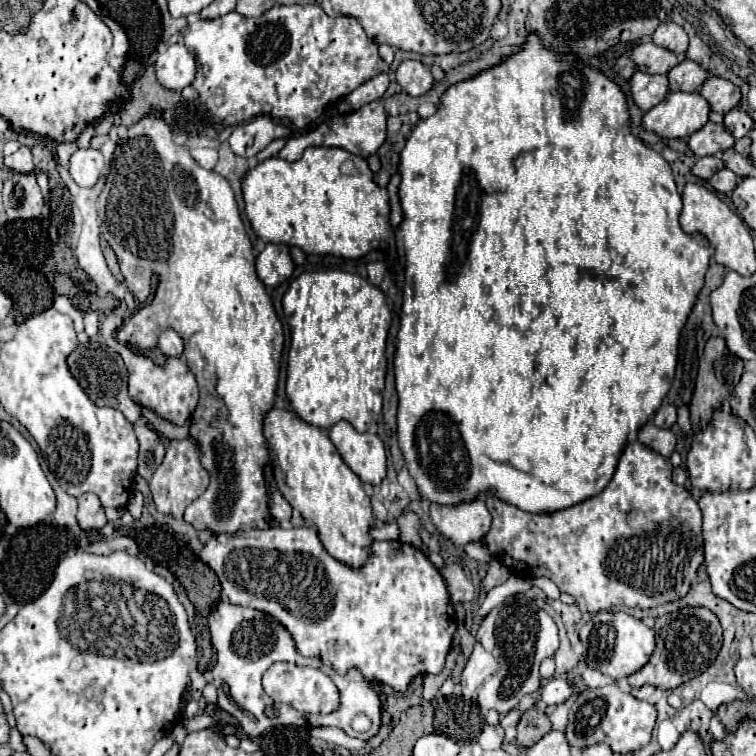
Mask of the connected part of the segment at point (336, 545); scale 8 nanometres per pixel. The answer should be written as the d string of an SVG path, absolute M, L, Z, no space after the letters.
M273 408L265 416L265 438L271 450L271 466L275 482L307 524L315 526L323 548L349 568L361 568L371 554L371 530L375 516L371 498L365 494L359 476L343 462L327 432L305 424L289 410Z

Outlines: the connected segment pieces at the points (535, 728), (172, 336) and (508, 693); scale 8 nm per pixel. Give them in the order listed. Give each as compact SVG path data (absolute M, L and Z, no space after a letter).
M529 708L521 714L517 724L517 744L523 748L539 742L547 732L551 732L551 722L545 712L537 708Z
M163 330L159 336L159 348L163 350L165 356L175 356L179 358L183 352L183 340L175 330Z
M523 594L507 598L485 616L477 630L477 644L461 674L463 698L477 702L483 712L497 710L499 714L507 714L519 706L523 696L539 688L539 666L545 658L553 656L557 648L559 636L551 616Z

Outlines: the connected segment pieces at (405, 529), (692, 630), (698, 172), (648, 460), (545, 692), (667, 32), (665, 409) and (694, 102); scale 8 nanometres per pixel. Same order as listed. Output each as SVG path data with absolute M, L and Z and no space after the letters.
M405 512L405 514L397 520L397 524L399 524L399 540L401 540L401 542L411 544L411 546L423 550L423 554L429 554L427 544L423 544L421 538L419 538L417 514L413 514L413 512Z
M683 608L673 614L663 614L657 618L655 624L657 632L657 648L651 656L651 660L635 674L627 678L631 688L641 688L643 684L651 684L663 690L675 690L683 682L689 682L691 678L699 676L707 670L707 666L715 660L719 648L721 648L721 624L707 608Z
M705 156L705 158L699 158L693 164L691 174L697 176L697 178L703 178L703 180L709 180L711 174L715 174L721 168L725 168L725 164L721 162L721 158L717 158L717 156Z
M635 442L627 444L609 486L599 496L567 510L549 516L527 514L515 506L495 500L489 494L485 504L493 516L493 524L485 536L485 544L495 560L507 566L513 574L521 572L553 580L561 592L567 592L577 600L581 612L599 612L609 610L611 606L647 610L679 600L691 590L697 570L705 560L701 538L703 516L691 494L683 486L671 482L671 472L673 466L667 458L659 458L659 454Z
M551 678L543 690L541 690L541 696L543 696L543 702L545 704L563 704L563 702L569 702L573 700L575 696L575 684L571 688L573 682L569 682L567 678Z
M665 22L665 24L659 24L655 34L653 34L653 42L657 46L663 46L675 54L683 54L687 50L687 34L685 30L675 24L675 22Z
M663 404L653 416L653 424L659 428L671 428L677 422L677 410L669 404Z
M669 92L665 96L665 100L661 100L657 106L653 106L651 110L647 110L643 114L643 128L651 130L655 134L659 134L663 140L671 140L671 138L687 138L693 132L697 132L699 128L703 128L707 124L707 116L709 116L709 106L707 100L703 96L699 96L697 92Z

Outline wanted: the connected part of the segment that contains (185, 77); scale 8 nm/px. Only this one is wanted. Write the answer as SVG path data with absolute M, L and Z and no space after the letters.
M177 42L169 46L167 52L157 56L155 74L157 74L157 82L163 88L181 92L195 78L195 58L181 42Z

